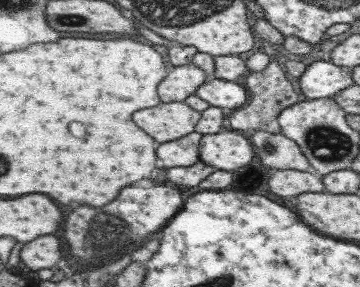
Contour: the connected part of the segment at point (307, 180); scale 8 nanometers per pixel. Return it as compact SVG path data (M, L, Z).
M277 169L268 178L268 189L280 197L296 197L300 193L320 193L323 191L321 179L308 172L294 169Z

